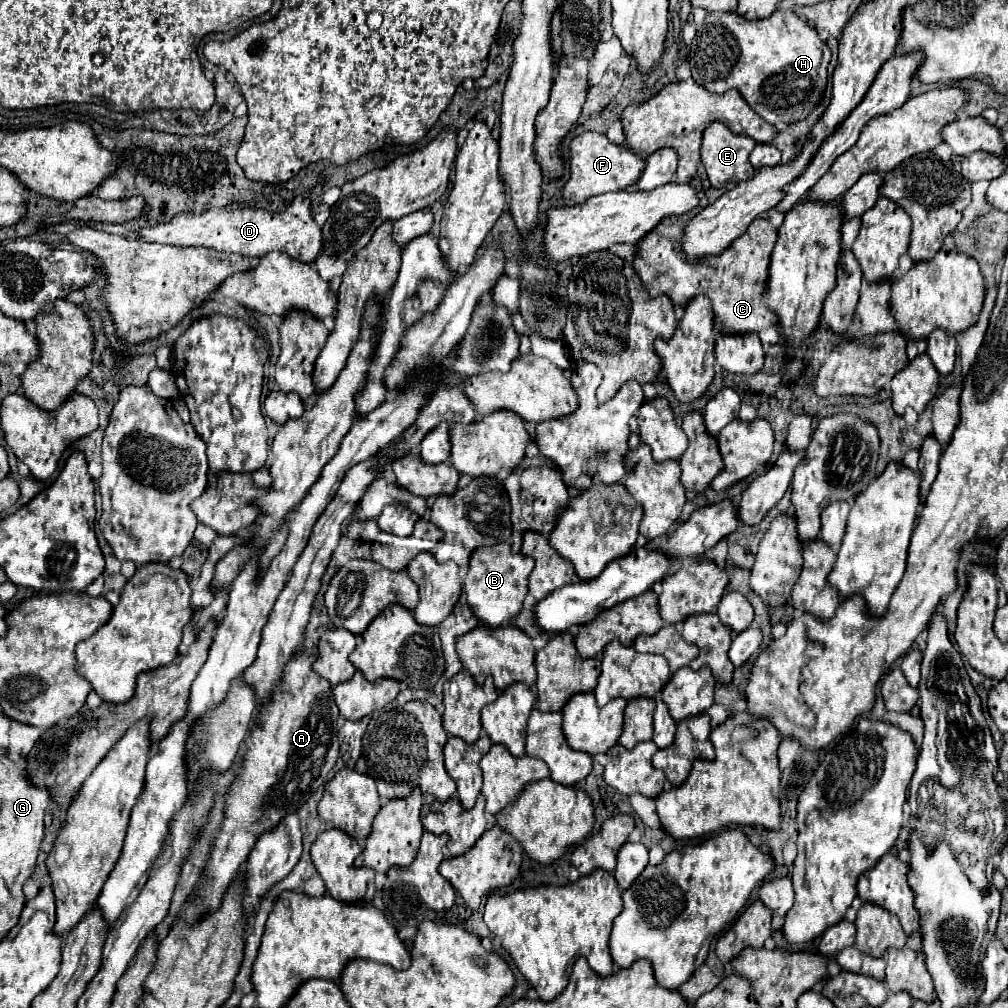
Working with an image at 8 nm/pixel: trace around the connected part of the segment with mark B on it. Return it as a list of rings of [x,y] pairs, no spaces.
[[[508,543],[494,547],[480,547],[470,557],[470,569],[464,579],[464,591],[472,613],[488,627],[502,627],[512,621],[528,593],[528,577],[534,569],[534,559],[522,553],[512,553]]]

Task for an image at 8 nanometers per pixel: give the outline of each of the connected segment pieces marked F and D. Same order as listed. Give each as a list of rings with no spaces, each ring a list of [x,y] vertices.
[[[582,133],[572,139],[570,145],[570,179],[562,189],[562,197],[570,203],[584,203],[588,197],[608,193],[608,191],[622,191],[632,187],[642,171],[646,167],[646,161],[632,153],[626,147],[614,145],[606,135],[602,133]]]
[[[296,195],[284,213],[268,213],[254,207],[220,211],[208,209],[202,215],[182,213],[170,223],[160,223],[156,227],[144,227],[138,231],[144,241],[168,243],[180,247],[208,247],[216,251],[230,251],[244,257],[264,257],[270,251],[282,251],[292,259],[302,263],[314,263],[322,253],[322,233],[320,225],[314,221],[310,211],[310,199]]]

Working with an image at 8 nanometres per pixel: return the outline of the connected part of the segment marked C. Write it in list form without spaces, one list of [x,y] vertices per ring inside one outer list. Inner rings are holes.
[[[692,181],[692,185],[698,191],[700,205],[680,217],[668,217],[664,219],[656,229],[652,229],[640,243],[638,259],[634,261],[634,269],[644,279],[644,287],[648,287],[648,293],[652,297],[666,295],[676,305],[686,307],[692,297],[704,293],[714,307],[716,325],[722,325],[722,333],[728,335],[740,335],[740,333],[760,333],[768,329],[770,325],[778,323],[778,317],[774,311],[768,309],[764,303],[764,291],[768,283],[768,267],[770,267],[770,255],[778,239],[778,229],[772,227],[766,219],[756,219],[750,223],[744,235],[740,235],[728,249],[724,249],[721,256],[721,266],[714,265],[711,256],[701,257],[696,263],[690,263],[682,249],[680,249],[680,237],[684,231],[686,221],[698,213],[702,207],[706,207],[706,195],[700,187],[700,181]]]

